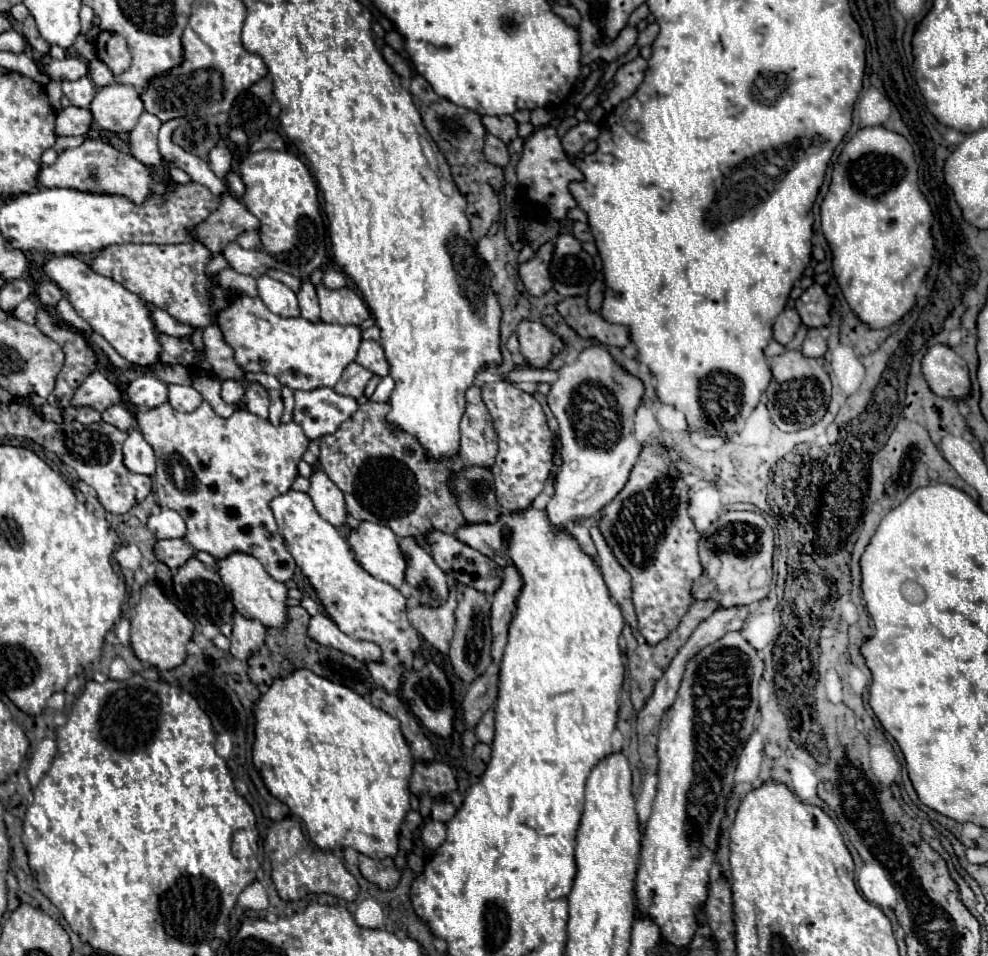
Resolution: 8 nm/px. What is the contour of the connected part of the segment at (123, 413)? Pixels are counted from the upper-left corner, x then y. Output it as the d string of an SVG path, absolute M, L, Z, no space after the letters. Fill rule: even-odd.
M115 404L115 406L111 406L111 408L107 408L103 412L103 422L113 424L113 426L117 426L121 430L127 430L133 424L133 414L125 406Z

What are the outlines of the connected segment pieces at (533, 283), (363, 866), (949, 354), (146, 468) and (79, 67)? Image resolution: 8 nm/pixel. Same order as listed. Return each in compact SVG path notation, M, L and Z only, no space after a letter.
M545 244L535 252L535 256L519 266L519 276L523 280L523 286L531 296L543 296L547 290L551 290L551 280L549 280L549 266L551 260L551 244Z
M359 854L359 870L361 870L363 878L377 884L381 890L393 890L401 878L401 872L395 866L393 858L375 860L365 854Z
M935 344L921 360L921 372L937 396L961 400L969 394L969 370L961 356L945 344Z
M129 430L129 438L123 444L123 462L127 470L135 474L155 474L153 448L147 444L139 430Z
M45 54L39 60L39 64L41 64L43 72L49 76L49 80L55 80L55 82L77 80L77 78L81 78L81 76L85 76L89 72L87 64L81 62L79 58L73 58L73 56L67 56L63 60L55 60L49 54Z

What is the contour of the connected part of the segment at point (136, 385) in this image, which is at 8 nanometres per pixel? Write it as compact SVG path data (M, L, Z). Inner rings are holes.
M139 374L129 382L127 398L137 408L155 408L167 402L167 384L153 374Z

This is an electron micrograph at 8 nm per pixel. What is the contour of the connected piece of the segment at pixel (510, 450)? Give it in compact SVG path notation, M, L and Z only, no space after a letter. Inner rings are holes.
M497 380L493 384L483 384L481 392L499 438L499 452L491 468L495 494L503 512L517 512L537 498L551 472L551 430L541 404L531 394L517 390L511 382Z

